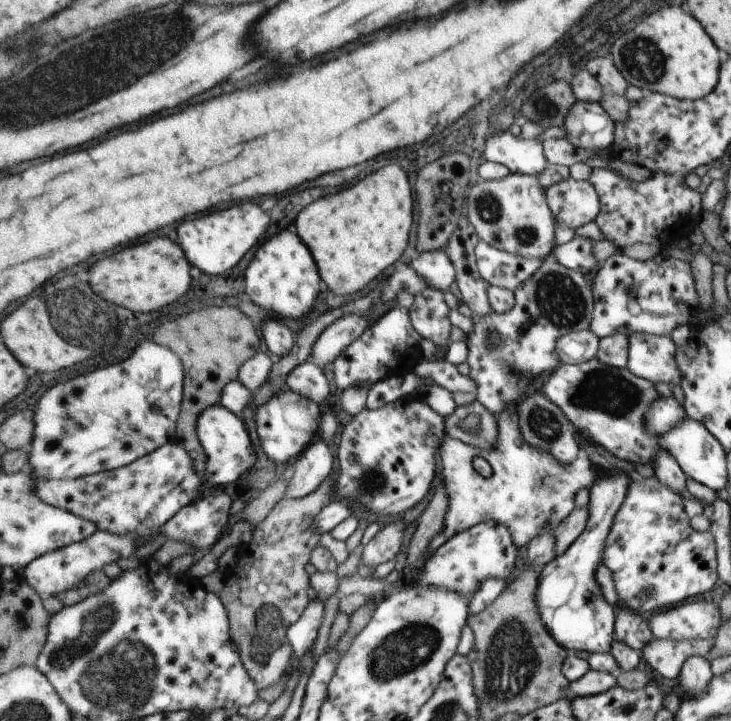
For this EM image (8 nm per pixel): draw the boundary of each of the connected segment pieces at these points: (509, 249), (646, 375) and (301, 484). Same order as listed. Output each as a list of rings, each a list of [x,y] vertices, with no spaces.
[[[509,173],[499,180],[481,180],[474,184],[466,192],[464,198],[464,215],[471,223],[478,238],[489,246],[509,254],[517,254],[525,258],[533,258],[536,262],[549,254],[553,249],[553,234],[555,231],[555,216],[551,208],[545,204],[543,188],[539,188],[538,178],[525,176],[525,174]]]
[[[649,334],[627,335],[626,369],[649,382],[665,382],[680,386],[676,348],[669,336]]]
[[[322,440],[311,442],[297,458],[294,476],[288,483],[284,496],[296,499],[311,494],[327,478],[332,462],[331,453]]]

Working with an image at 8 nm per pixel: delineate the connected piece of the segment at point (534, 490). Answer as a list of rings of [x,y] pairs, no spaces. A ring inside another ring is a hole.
[[[507,410],[500,412],[498,414],[493,413],[493,416],[497,415],[497,448],[493,448],[493,450],[477,450],[475,446],[469,446],[468,444],[459,442],[459,440],[455,440],[455,438],[449,438],[449,435],[443,436],[443,440],[441,440],[439,460],[441,460],[441,482],[443,483],[443,488],[445,488],[447,493],[447,510],[445,512],[445,516],[443,516],[443,528],[441,528],[441,532],[437,534],[437,536],[433,536],[431,542],[429,542],[430,552],[434,551],[437,547],[441,546],[445,541],[449,541],[450,537],[455,537],[457,533],[461,533],[465,529],[471,529],[472,526],[479,525],[480,522],[493,521],[504,524],[510,531],[512,531],[513,542],[517,543],[517,546],[521,546],[523,550],[525,550],[525,546],[529,544],[533,540],[533,538],[538,537],[543,530],[554,530],[554,528],[560,524],[564,518],[567,518],[569,514],[572,513],[572,501],[573,496],[575,496],[576,492],[584,488],[586,490],[589,489],[589,486],[597,480],[597,476],[599,476],[599,468],[595,468],[591,462],[589,462],[589,458],[585,454],[584,450],[581,450],[579,456],[575,461],[570,464],[561,464],[561,462],[557,462],[553,456],[549,456],[547,452],[543,452],[543,450],[539,450],[539,448],[533,448],[533,446],[529,446],[529,442],[525,442],[524,435],[521,434],[521,428],[519,420],[517,420],[517,412],[513,410]],[[481,457],[483,460],[487,461],[487,464],[491,466],[491,475],[489,479],[484,479],[480,474],[476,473],[476,470],[473,470],[473,458]]]

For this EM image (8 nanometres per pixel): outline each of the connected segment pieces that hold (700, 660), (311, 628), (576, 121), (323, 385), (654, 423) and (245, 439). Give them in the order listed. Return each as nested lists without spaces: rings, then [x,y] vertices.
[[[689,656],[681,665],[677,686],[685,700],[695,698],[697,694],[707,690],[712,678],[710,662],[703,656]]]
[[[309,599],[307,606],[305,606],[305,614],[289,630],[289,642],[292,642],[293,645],[295,666],[307,652],[311,651],[311,646],[317,636],[317,630],[321,626],[321,618],[323,618],[323,604],[317,602],[317,600]]]
[[[576,102],[563,119],[565,139],[599,157],[613,142],[615,123],[600,103]]]
[[[309,360],[298,366],[288,376],[288,386],[291,390],[303,394],[311,402],[323,402],[329,396],[327,378],[322,369]]]
[[[674,397],[655,398],[643,416],[644,432],[655,438],[661,437],[661,434],[679,424],[683,416],[686,416],[684,407]]]
[[[223,405],[204,410],[197,420],[197,436],[208,456],[207,474],[203,477],[213,487],[237,487],[257,462],[255,447],[242,415]]]

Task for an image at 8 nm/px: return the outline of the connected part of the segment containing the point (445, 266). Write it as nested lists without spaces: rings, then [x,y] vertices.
[[[442,249],[420,252],[409,265],[419,278],[423,278],[427,287],[442,293],[453,289],[455,271],[448,255]]]

